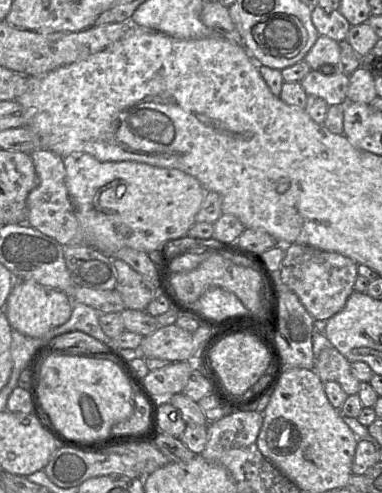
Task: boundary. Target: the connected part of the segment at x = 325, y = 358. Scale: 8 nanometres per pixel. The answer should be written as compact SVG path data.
M334 346L321 351L314 370L322 382L337 382L349 396L360 391L361 382L352 374L350 362Z

